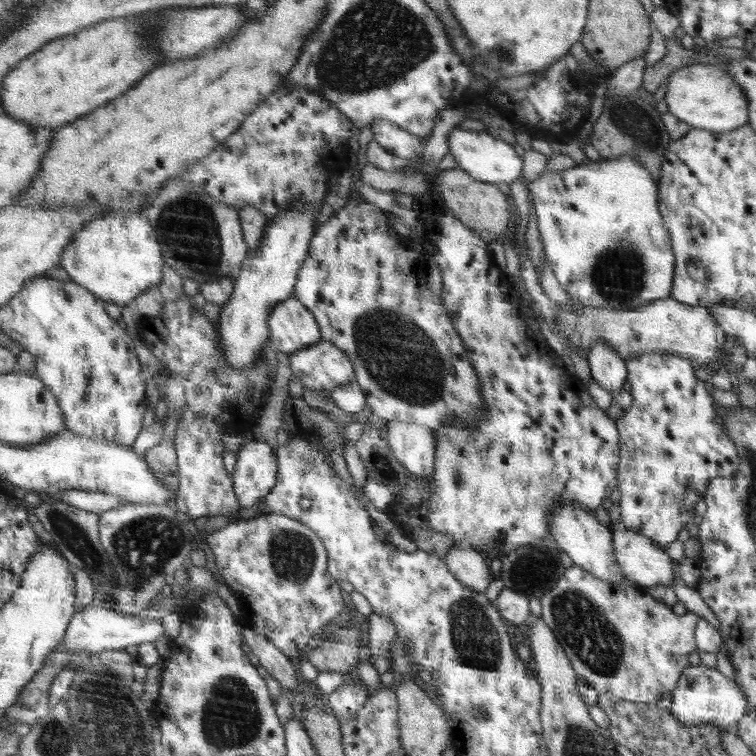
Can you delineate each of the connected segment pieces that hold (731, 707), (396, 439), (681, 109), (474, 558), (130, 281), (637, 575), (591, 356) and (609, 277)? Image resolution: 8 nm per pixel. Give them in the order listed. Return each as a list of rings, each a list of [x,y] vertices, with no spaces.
[[[688,665],[680,676],[678,687],[672,691],[672,706],[669,708],[670,713],[676,717],[676,721],[684,725],[697,726],[711,723],[729,730],[735,727],[744,716],[748,716],[751,702],[747,700],[741,686],[720,674],[718,670],[705,665]]]
[[[389,421],[385,427],[389,448],[411,476],[433,474],[438,442],[430,428],[402,421]]]
[[[692,64],[676,69],[669,75],[664,100],[672,116],[694,129],[723,133],[748,124],[750,97],[727,69],[716,65]]]
[[[456,544],[443,558],[450,571],[476,592],[484,592],[494,577],[480,550],[469,547],[464,550]]]
[[[118,209],[92,220],[92,224],[79,232],[64,250],[59,264],[76,284],[119,306],[134,301],[150,286],[159,286],[165,265],[157,230],[143,213],[127,209]]]
[[[621,527],[615,531],[614,549],[619,567],[629,581],[646,589],[673,585],[676,565],[671,555],[647,536]]]
[[[600,338],[587,352],[587,360],[591,377],[611,396],[617,395],[622,390],[627,377],[625,360],[619,355],[619,352]]]
[[[622,155],[619,159],[604,159],[601,162],[586,162],[577,164],[569,170],[545,170],[544,174],[532,182],[528,182],[528,191],[534,203],[534,210],[538,220],[538,231],[544,247],[547,262],[551,265],[554,276],[561,286],[566,290],[573,302],[578,302],[582,306],[593,308],[606,308],[616,311],[632,311],[638,308],[655,303],[656,300],[668,299],[671,297],[671,290],[674,286],[675,278],[675,253],[674,246],[671,245],[671,236],[666,232],[659,209],[659,186],[656,186],[655,178],[648,172],[639,160],[632,160],[628,155]]]

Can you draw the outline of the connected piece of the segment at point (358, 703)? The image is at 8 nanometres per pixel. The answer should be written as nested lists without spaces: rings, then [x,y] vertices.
[[[342,684],[334,692],[326,696],[335,718],[340,722],[350,722],[356,719],[359,712],[366,706],[370,691],[362,684]]]

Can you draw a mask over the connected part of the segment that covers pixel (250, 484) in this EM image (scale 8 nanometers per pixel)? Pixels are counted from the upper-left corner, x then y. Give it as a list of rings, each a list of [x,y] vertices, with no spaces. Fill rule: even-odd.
[[[258,434],[238,451],[233,472],[234,491],[243,508],[263,500],[278,480],[278,451]]]

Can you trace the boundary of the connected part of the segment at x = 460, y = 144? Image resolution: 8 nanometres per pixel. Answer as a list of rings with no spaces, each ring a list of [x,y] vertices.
[[[456,126],[448,135],[448,148],[449,153],[458,163],[458,168],[474,177],[476,181],[494,183],[495,185],[497,183],[511,184],[524,174],[523,157],[514,151],[513,145],[488,134],[488,132],[465,130]]]

